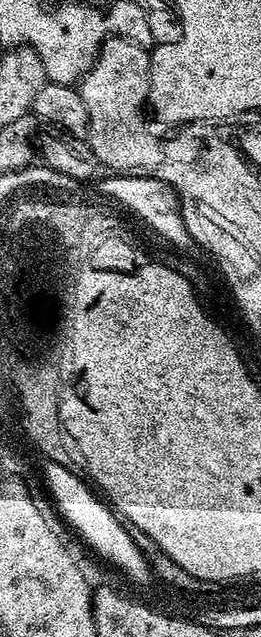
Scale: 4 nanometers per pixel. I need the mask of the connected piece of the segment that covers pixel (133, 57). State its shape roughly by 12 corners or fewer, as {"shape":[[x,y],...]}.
{"shape":[[109,35],[79,81],[88,145],[123,168],[155,154],[140,124],[149,49]]}

